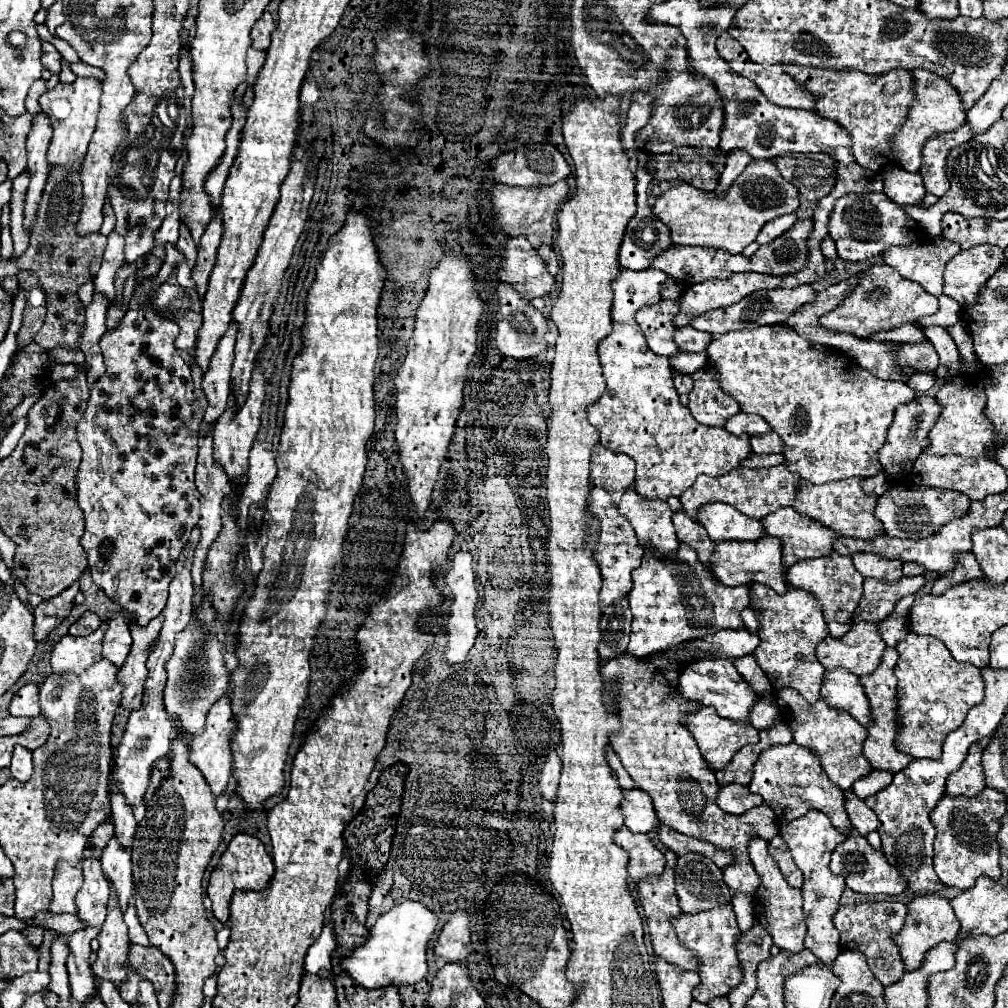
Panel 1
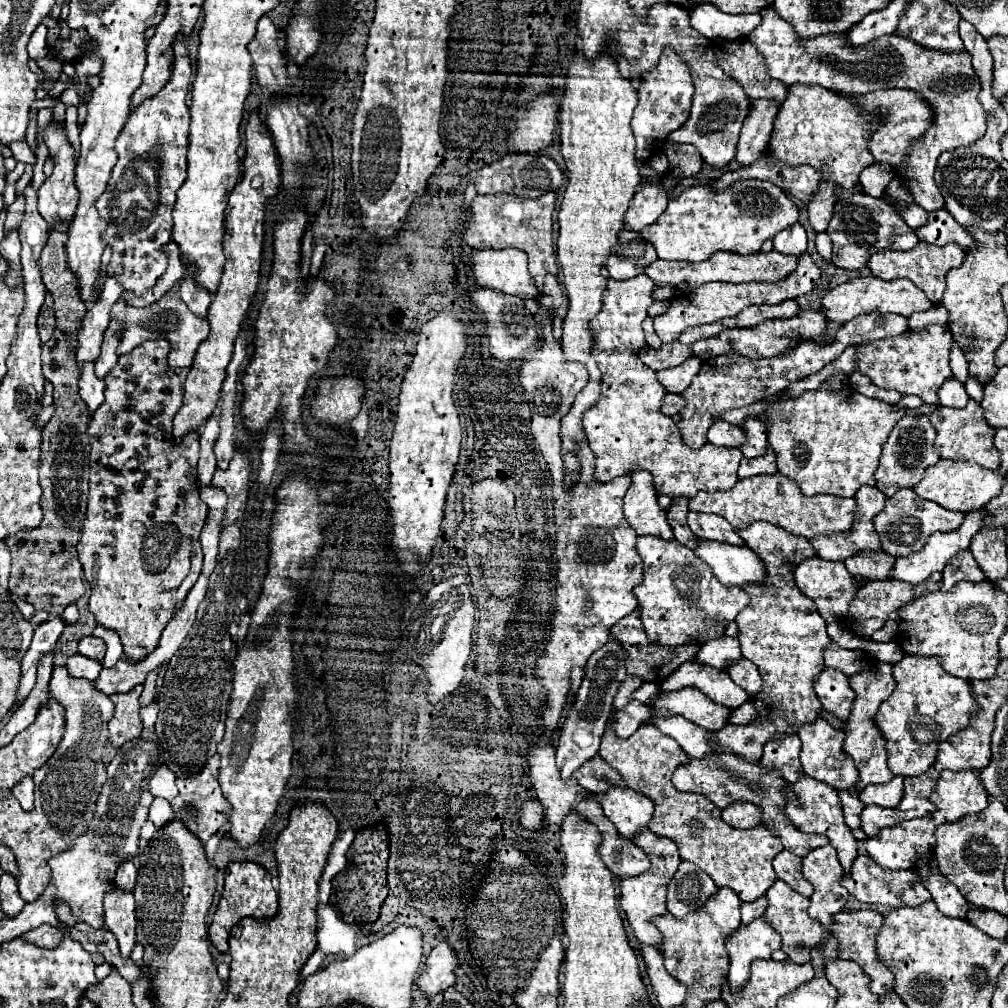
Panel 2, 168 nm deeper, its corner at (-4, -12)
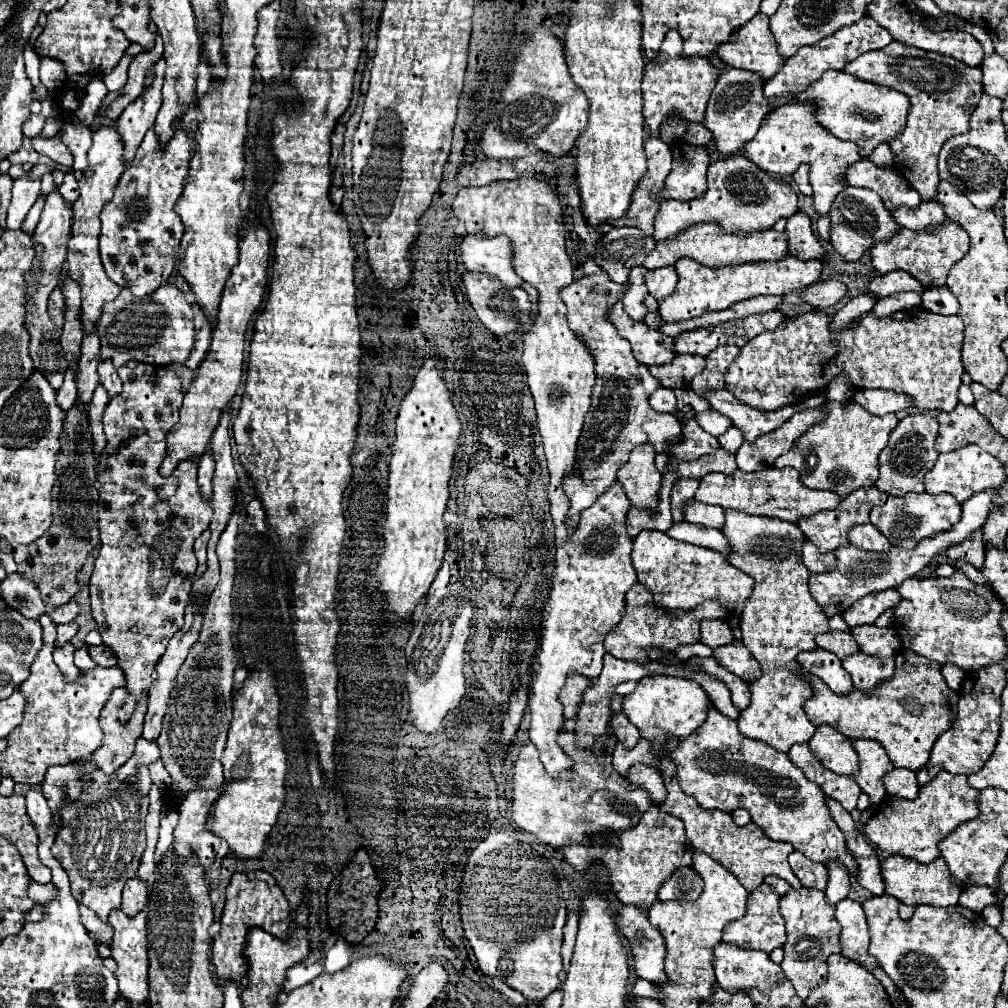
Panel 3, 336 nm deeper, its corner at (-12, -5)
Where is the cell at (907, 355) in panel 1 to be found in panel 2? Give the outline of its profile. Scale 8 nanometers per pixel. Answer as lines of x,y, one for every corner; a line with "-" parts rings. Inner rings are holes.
927,326
923,330
905,330
893,338
871,340
859,344
857,372
865,374
875,386
885,390
897,390
903,396
919,396
925,404
939,404
937,390
945,380
949,380
949,352
953,346
953,336
947,326

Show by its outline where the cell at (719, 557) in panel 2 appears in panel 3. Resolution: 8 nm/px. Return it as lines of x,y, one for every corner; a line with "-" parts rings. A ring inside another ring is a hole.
683,521
679,525
671,525
667,535
673,537
673,539
689,541
693,545
719,551
725,559
729,559
729,555
733,553
727,537
723,537
723,533
719,529
711,529
711,527
703,527
703,525
691,525
691,523

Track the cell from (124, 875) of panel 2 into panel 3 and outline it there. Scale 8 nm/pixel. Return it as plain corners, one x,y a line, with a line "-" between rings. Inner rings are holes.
137,875
127,879
125,887
123,887
123,903
121,909
127,915
135,915
137,911
141,911
147,903
147,883
143,879
139,879

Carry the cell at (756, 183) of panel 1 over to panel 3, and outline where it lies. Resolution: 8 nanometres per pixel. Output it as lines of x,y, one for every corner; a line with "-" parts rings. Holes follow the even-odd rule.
731,155
731,159
721,159
709,165
707,169
707,191
691,201
675,201
675,199
665,199
661,203
661,209
655,217
655,241
671,241
685,229
697,223
715,223
721,225
725,233
761,233
771,229
779,219
787,219
799,211
797,207
797,193
791,189
791,185
779,177
771,177
767,171
759,169
753,161
745,159
743,155

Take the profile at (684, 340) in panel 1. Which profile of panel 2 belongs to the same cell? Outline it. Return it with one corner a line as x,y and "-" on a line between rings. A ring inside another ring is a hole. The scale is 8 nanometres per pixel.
669,342
669,344
661,344
657,350
645,346
639,350
639,358
643,364
653,369
655,372
660,370
673,368
683,364
687,358
691,356
691,348
679,342

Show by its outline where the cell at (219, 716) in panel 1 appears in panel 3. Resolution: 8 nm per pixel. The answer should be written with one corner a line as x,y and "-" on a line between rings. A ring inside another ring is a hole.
221,787
217,789
195,789
187,791
179,803
179,823
175,827
173,851
177,857
197,855
199,861
209,867
217,855
221,839
207,829
207,817
211,805
219,799

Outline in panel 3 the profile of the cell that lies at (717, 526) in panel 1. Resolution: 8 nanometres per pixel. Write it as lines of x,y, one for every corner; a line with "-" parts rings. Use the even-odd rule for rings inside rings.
689,501
685,507
685,521
689,523
699,523
705,527
715,527
723,529
725,525
725,513
721,507
707,505
701,501

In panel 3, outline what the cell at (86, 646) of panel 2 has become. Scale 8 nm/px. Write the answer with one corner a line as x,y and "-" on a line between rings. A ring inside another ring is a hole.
93,645
93,647
89,647
89,655
101,667
117,665
117,657
115,657
115,653
111,653
111,649
107,645

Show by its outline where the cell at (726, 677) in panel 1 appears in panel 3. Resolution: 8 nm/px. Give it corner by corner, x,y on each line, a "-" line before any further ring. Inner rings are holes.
669,675
643,677
635,693
627,695
623,701
623,713
631,719
633,725
639,727
641,737
651,741
653,749
659,749
669,735
677,735
681,739
691,735
707,719
711,707
713,707
711,697
707,695
705,689
699,687
697,681

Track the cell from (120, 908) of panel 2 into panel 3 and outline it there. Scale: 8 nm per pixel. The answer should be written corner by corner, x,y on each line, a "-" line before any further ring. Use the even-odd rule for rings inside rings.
113,909
109,913
109,925
115,929
113,943
111,943
111,957
117,961
117,981
121,995
127,995
127,999
137,1007
139,1003
147,1001
149,997
149,985
147,985
147,911
139,911
137,915
129,917
123,913
123,909

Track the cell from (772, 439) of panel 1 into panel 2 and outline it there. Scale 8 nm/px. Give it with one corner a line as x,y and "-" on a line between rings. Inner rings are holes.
751,416
745,418
739,424
745,432
747,432
747,440
745,444
739,446
739,450
743,452
745,458
759,458
765,454
765,446
767,446
767,424
765,420
761,420
759,416

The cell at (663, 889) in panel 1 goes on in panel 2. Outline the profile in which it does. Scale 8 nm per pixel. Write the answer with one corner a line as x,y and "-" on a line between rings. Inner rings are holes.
641,828
633,838
633,844
637,844
639,848
643,848
643,852
647,852
647,858
651,860
651,868
639,876
631,876
631,878
621,878
619,882
619,888
621,888
621,898
619,898
619,904
621,904
621,910
625,912
627,916
627,922
635,934
635,938
639,942
645,942
645,944
651,944
655,948
661,946
661,934
659,930
651,924
651,918
657,916
657,914
665,914
667,908
665,908
665,894
667,894
667,884
669,880
673,878
673,874
677,872
679,864
681,864
681,858
679,858
679,852
675,848
675,842
663,838
663,836
657,836
653,834
651,830
647,828

